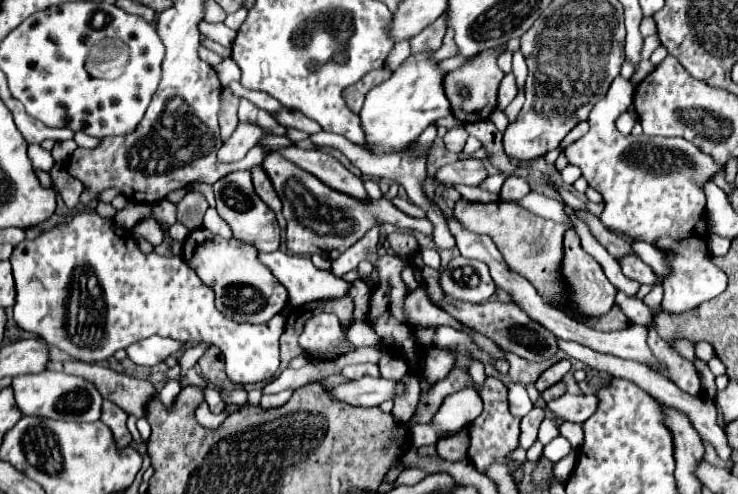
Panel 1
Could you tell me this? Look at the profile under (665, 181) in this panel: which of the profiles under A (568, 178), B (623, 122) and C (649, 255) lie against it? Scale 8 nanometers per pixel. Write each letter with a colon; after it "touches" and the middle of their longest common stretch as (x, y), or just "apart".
A: touches (577, 167)
B: touches (618, 129)
C: touches (654, 248)

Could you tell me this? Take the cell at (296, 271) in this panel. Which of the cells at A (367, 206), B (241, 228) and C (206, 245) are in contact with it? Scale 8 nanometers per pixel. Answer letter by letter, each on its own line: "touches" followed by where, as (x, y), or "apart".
A: touches (299, 254)
B: touches (270, 251)
C: touches (275, 277)

